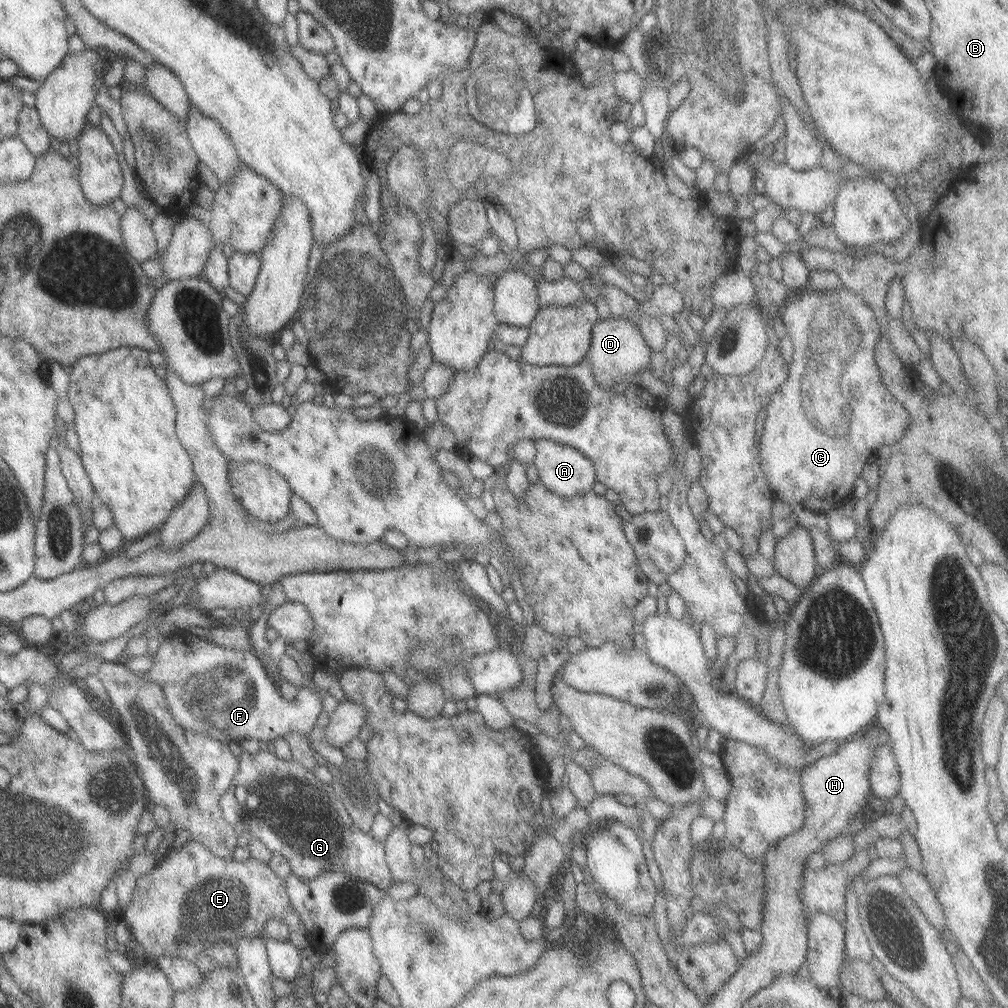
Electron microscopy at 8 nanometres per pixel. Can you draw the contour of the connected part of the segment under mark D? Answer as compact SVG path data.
M610 316L607 320L598 320L590 330L590 343L586 352L586 362L590 373L593 374L594 383L603 391L612 390L614 384L626 382L631 374L650 364L651 352L637 326L633 326L624 317L615 320Z

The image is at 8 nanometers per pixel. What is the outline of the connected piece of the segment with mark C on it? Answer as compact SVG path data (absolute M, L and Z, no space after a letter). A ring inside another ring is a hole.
M838 288L837 290L806 291L790 294L788 301L776 312L779 314L784 324L786 335L790 338L792 354L789 356L791 362L788 364L788 371L785 380L777 387L774 394L771 394L769 403L765 406L766 414L763 430L759 435L759 444L756 444L761 471L769 487L776 498L789 505L798 504L803 511L812 511L814 514L821 515L826 511L838 507L847 498L853 488L855 479L861 476L862 468L866 460L878 450L880 446L889 446L897 443L907 427L909 427L909 416L901 408L901 404L892 398L880 380L880 372L874 361L874 348L881 336L878 322L875 320L872 310L866 305L865 299L847 289Z

